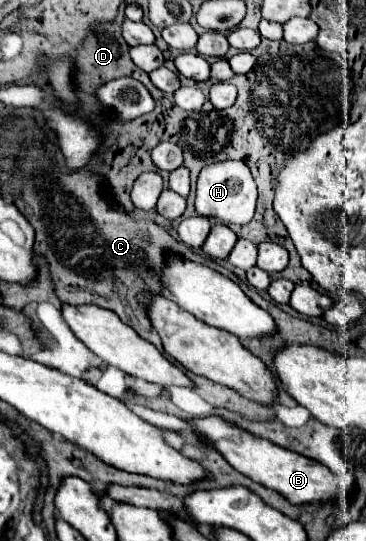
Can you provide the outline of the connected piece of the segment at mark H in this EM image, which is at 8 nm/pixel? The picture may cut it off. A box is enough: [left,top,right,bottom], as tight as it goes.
[195,161,257,225]

